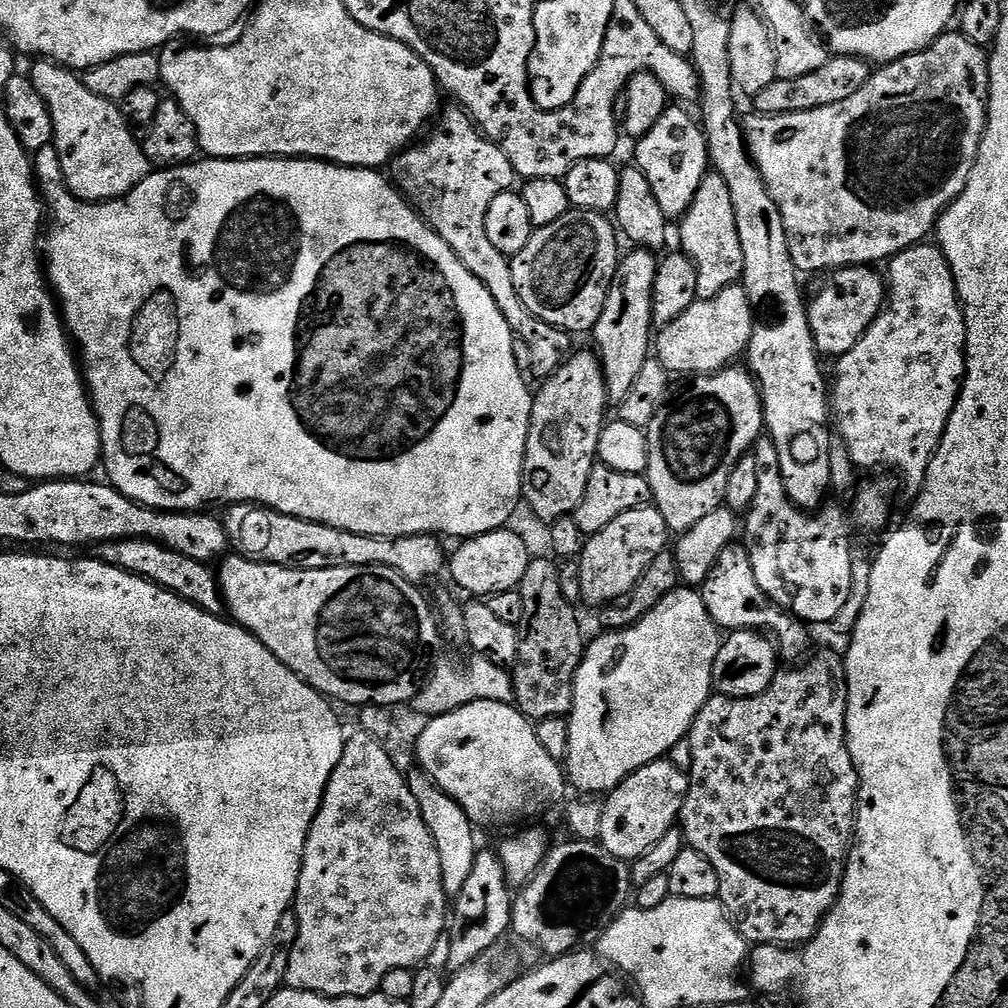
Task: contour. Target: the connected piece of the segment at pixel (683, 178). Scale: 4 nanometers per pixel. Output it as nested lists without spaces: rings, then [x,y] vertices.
[[[669,105],[662,118],[658,118],[654,130],[635,141],[635,167],[646,174],[646,182],[650,182],[650,190],[669,222],[683,220],[694,202],[694,196],[698,194],[698,186],[702,186],[705,176],[710,172],[708,139],[704,136],[704,129],[698,123],[697,117],[695,120],[682,108],[685,107]]]

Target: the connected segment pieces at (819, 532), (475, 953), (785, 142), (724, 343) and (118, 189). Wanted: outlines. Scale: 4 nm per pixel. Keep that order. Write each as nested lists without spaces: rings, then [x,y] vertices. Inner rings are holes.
[[[771,438],[756,441],[754,459],[756,493],[746,509],[748,517],[742,520],[742,543],[748,551],[750,566],[754,566],[754,578],[785,612],[791,612],[809,626],[831,625],[842,606],[846,606],[852,589],[852,520],[836,504],[829,503],[815,514],[793,504],[786,494],[778,450]]]
[[[477,851],[474,858],[474,870],[466,880],[464,893],[455,897],[456,933],[452,936],[452,945],[448,948],[448,964],[452,972],[470,966],[485,952],[495,949],[504,935],[509,935],[512,926],[512,905],[514,892],[510,887],[507,872],[500,860],[499,851]]]
[[[949,30],[943,36],[939,36],[929,48],[904,56],[900,60],[894,60],[891,64],[877,67],[866,84],[842,102],[781,116],[751,114],[752,116],[743,117],[744,141],[748,143],[748,152],[752,156],[752,161],[758,166],[766,182],[766,188],[770,190],[770,196],[777,203],[778,210],[782,210],[782,222],[786,226],[786,242],[790,246],[790,258],[794,258],[797,272],[827,273],[837,268],[851,268],[853,264],[876,266],[879,265],[879,260],[891,261],[898,253],[927,241],[933,235],[940,215],[960,197],[962,190],[966,190],[970,170],[974,170],[974,162],[978,158],[984,127],[988,125],[989,59],[989,53],[981,45],[970,42],[970,38],[960,35],[959,31]]]
[[[734,283],[714,298],[697,300],[690,306],[690,310],[686,310],[686,314],[682,314],[682,318],[674,318],[674,322],[663,325],[655,337],[654,352],[672,374],[719,372],[747,353],[753,323],[750,298],[743,286]]]
[[[36,62],[30,71],[35,88],[40,89],[42,102],[48,104],[54,118],[52,144],[62,162],[64,185],[77,198],[89,202],[119,200],[132,192],[138,182],[148,177],[150,165],[144,145],[124,118],[119,103],[98,98],[75,71],[55,62]]]

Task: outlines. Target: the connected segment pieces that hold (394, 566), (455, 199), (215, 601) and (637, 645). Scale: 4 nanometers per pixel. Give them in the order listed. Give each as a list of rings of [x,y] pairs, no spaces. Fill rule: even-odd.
[[[233,504],[227,509],[228,517],[223,517],[222,523],[228,531],[229,541],[236,544],[241,553],[249,560],[259,560],[262,564],[277,564],[283,568],[309,568],[310,570],[322,570],[323,568],[337,568],[338,566],[386,566],[390,570],[398,570],[402,578],[406,578],[411,584],[423,585],[423,580],[436,576],[446,568],[446,552],[439,544],[441,541],[435,535],[426,536],[363,536],[346,530],[331,528],[318,522],[300,520],[297,516],[287,516],[272,509],[249,506],[247,504]]]
[[[459,106],[451,107],[445,107],[439,113],[438,123],[423,139],[405,148],[391,161],[391,179],[400,195],[416,209],[420,219],[436,231],[450,250],[454,250],[462,266],[466,266],[466,270],[490,290],[513,337],[520,339],[521,336],[528,343],[532,372],[537,381],[543,382],[572,357],[573,337],[535,316],[526,302],[522,302],[514,286],[511,259],[504,256],[502,250],[494,250],[486,235],[486,210],[490,210],[490,202],[494,202],[498,194],[509,191],[518,177],[514,166],[510,166],[510,158],[506,158],[499,146],[477,128],[471,116]]]
[[[111,540],[99,545],[98,556],[110,566],[152,581],[178,598],[198,606],[203,612],[209,612],[211,616],[225,615],[225,596],[221,592],[220,581],[211,563],[190,558],[186,554],[178,554],[178,550],[170,550],[165,544],[153,540]]]
[[[681,586],[637,624],[617,632],[605,631],[589,643],[578,666],[574,702],[568,722],[568,776],[580,792],[607,794],[630,774],[655,760],[665,759],[680,739],[687,737],[692,723],[713,695],[714,662],[722,643],[721,629],[710,618],[699,591]]]

